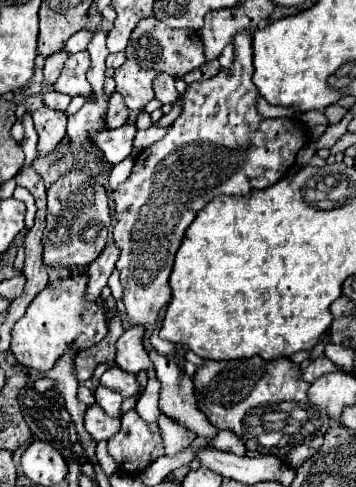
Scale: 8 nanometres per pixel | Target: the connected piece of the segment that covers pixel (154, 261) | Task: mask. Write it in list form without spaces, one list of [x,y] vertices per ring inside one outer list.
[[[249,31],[237,33],[233,39],[233,45],[235,45],[235,55],[237,55],[233,67],[217,73],[213,79],[187,85],[185,93],[181,95],[181,103],[183,103],[181,115],[169,125],[167,135],[161,141],[155,141],[153,145],[147,147],[147,151],[143,149],[137,155],[135,167],[129,179],[121,183],[113,193],[113,199],[117,203],[115,207],[117,225],[113,227],[113,241],[121,249],[117,269],[121,273],[125,313],[127,313],[127,321],[131,327],[141,325],[145,329],[143,345],[149,353],[149,359],[155,365],[157,379],[161,383],[159,409],[163,415],[171,417],[173,421],[177,421],[179,425],[183,425],[197,437],[205,437],[209,441],[219,433],[219,429],[215,425],[209,425],[209,419],[197,407],[193,379],[185,371],[181,371],[181,367],[173,359],[161,355],[149,341],[155,331],[159,311],[171,301],[169,275],[171,275],[173,259],[181,245],[185,229],[191,225],[199,209],[203,209],[217,195],[249,195],[251,189],[265,189],[265,187],[275,185],[293,167],[297,153],[305,145],[301,123],[297,119],[289,119],[289,117],[265,119],[257,113],[257,107],[255,107],[257,89],[251,81],[253,77],[251,33]]]

